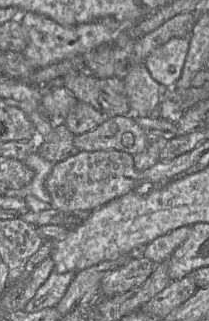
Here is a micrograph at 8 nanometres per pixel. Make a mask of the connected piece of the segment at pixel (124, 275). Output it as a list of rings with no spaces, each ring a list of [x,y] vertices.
[[[135,255],[125,265],[103,273],[99,292],[106,297],[114,297],[141,285],[152,273],[154,263]]]

